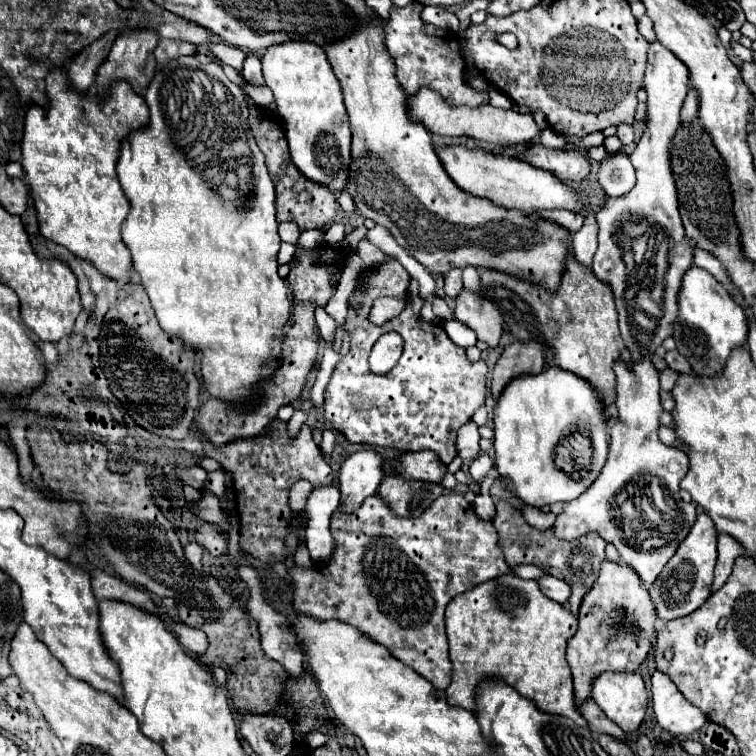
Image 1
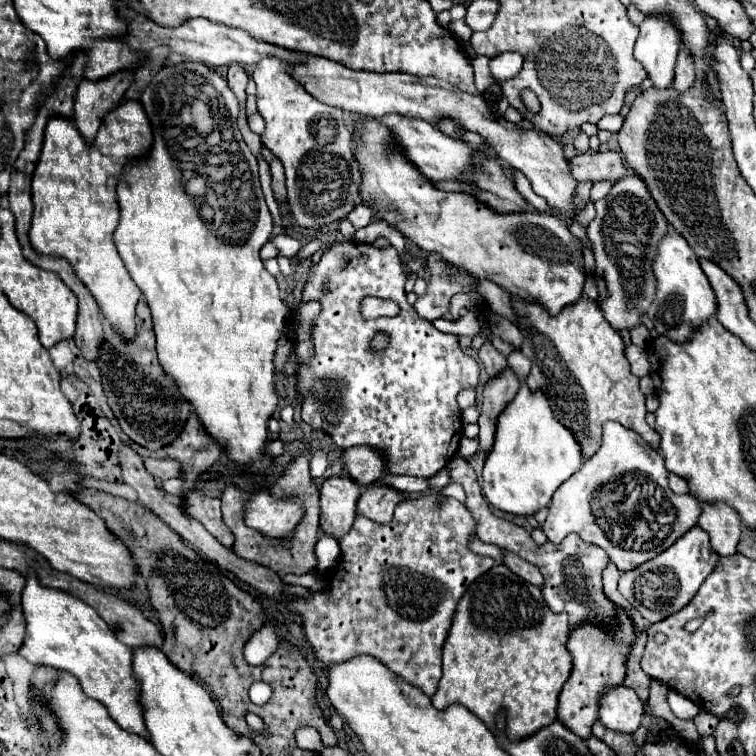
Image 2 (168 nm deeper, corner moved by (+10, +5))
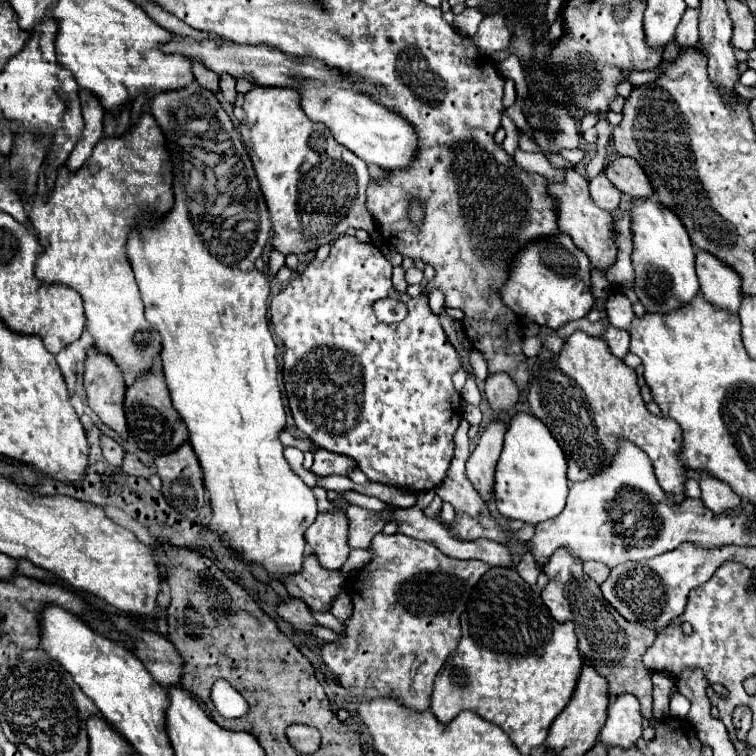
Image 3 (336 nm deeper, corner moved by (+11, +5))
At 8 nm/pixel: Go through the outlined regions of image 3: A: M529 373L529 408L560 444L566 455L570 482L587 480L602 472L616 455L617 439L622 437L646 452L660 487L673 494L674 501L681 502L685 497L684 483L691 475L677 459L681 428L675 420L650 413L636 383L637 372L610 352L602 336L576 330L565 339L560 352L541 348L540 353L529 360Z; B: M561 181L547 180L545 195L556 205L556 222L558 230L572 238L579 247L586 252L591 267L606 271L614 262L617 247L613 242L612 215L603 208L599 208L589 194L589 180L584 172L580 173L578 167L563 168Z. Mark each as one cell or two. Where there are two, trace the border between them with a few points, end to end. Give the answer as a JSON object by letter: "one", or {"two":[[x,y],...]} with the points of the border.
{"A":"one","B":"one"}

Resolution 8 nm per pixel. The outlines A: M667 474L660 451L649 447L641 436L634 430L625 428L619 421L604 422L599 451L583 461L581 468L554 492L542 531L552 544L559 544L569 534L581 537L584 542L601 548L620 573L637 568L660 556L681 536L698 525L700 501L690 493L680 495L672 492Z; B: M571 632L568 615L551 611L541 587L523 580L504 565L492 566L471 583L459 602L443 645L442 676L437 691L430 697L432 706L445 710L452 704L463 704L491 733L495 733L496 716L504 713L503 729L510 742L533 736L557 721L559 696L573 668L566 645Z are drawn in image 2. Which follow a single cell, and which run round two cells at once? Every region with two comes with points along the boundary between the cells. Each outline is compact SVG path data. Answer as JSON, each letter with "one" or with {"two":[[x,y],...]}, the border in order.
{"A":"one","B":"one"}

